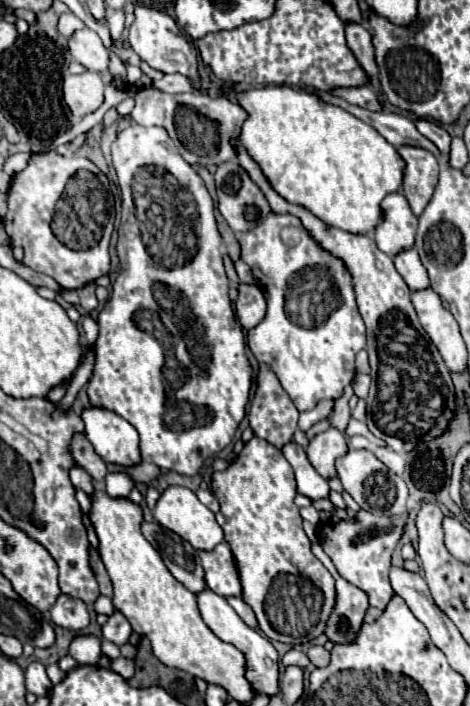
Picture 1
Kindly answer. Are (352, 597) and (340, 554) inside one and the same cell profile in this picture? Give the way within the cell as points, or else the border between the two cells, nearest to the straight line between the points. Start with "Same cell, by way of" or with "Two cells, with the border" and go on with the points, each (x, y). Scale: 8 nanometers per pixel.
Two cells, with the border (319, 542), (323, 546), (325, 554), (333, 561), (337, 572), (347, 582), (365, 592), (370, 607)

